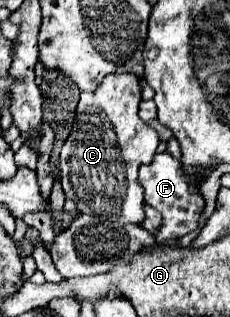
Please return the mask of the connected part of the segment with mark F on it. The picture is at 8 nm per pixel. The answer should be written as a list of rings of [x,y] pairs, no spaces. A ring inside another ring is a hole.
[[[157,152],[151,164],[143,164],[139,168],[137,182],[145,188],[145,204],[153,206],[163,218],[155,234],[157,242],[185,236],[197,228],[205,200],[201,194],[195,194],[195,186],[191,186],[191,182],[187,182],[187,174],[183,174],[183,166],[179,166],[179,162],[169,152]]]

